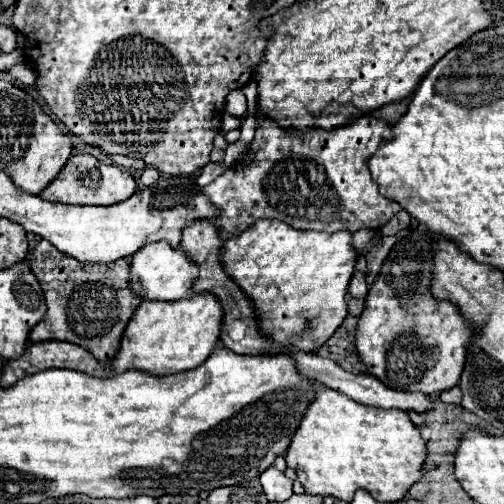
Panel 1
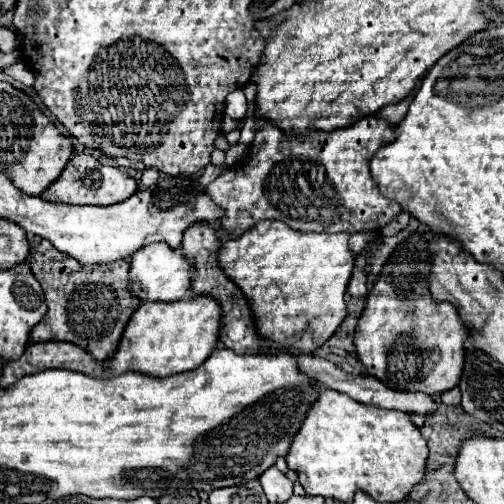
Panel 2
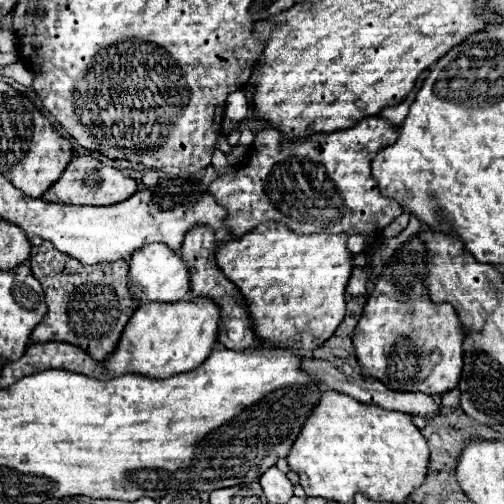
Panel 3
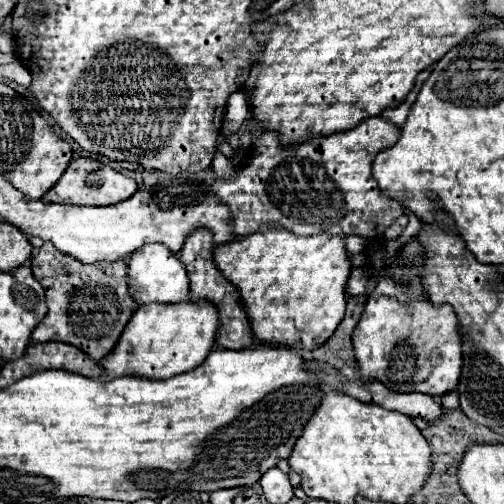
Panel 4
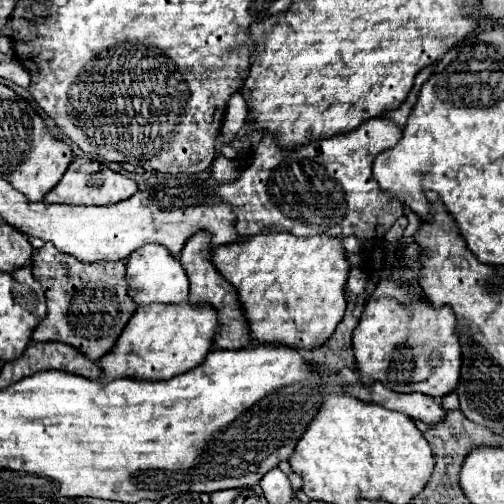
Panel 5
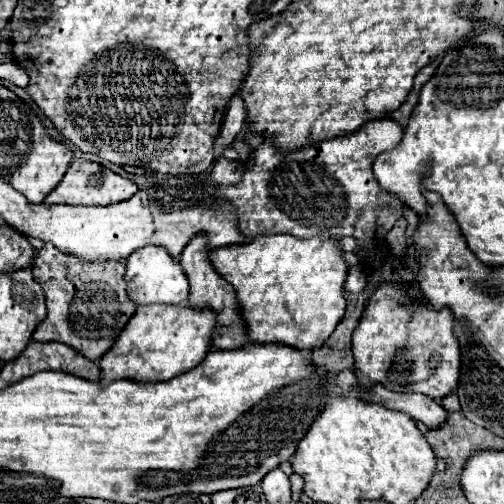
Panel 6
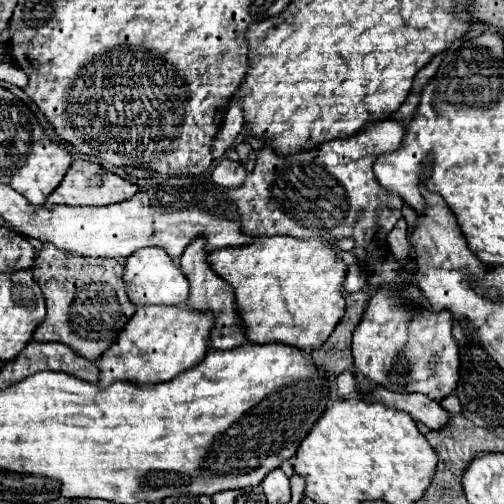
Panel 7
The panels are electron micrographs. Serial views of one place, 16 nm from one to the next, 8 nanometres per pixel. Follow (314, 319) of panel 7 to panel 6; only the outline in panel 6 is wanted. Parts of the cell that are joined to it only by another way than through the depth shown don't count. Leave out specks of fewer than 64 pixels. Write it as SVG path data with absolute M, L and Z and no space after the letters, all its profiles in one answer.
M274 234L256 236L252 242L242 246L224 246L212 250L212 268L216 268L236 288L236 298L240 300L240 308L244 308L244 320L248 320L248 336L252 336L252 342L278 342L308 352L320 348L344 316L344 280L348 274L348 264L340 254L342 250L338 240L320 236L304 240L290 234Z

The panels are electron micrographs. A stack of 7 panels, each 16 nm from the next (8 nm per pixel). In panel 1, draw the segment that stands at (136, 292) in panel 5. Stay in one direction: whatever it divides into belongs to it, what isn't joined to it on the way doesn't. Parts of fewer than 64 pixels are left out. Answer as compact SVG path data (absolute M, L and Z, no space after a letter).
M152 242L140 248L130 260L130 288L142 300L174 302L192 296L192 284L196 280L196 264L184 256L180 248L172 248L164 242Z

